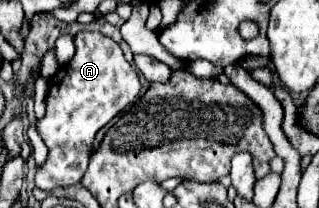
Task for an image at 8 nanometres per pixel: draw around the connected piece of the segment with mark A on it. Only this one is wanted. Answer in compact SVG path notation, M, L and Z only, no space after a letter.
M83 30L75 34L75 46L75 56L49 80L47 114L37 120L37 132L49 148L49 156L45 166L35 174L35 186L45 192L57 186L73 186L81 180L95 134L129 104L137 102L141 92L139 76L115 40L101 32Z

